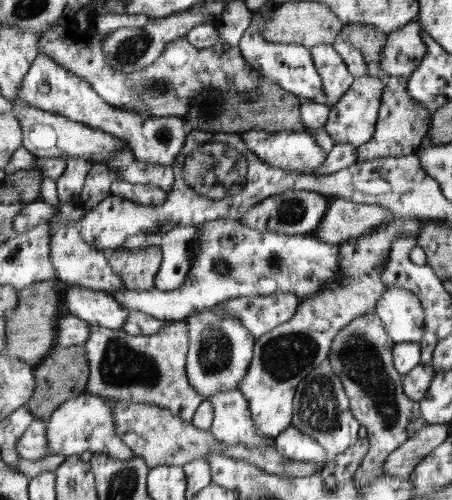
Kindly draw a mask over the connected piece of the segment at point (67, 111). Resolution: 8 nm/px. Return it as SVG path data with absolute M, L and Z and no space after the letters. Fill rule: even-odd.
M38 55L32 63L23 80L23 86L19 90L18 99L24 100L26 104L38 110L82 122L84 126L90 126L92 130L114 134L116 138L127 142L127 148L132 150L138 161L148 162L148 165L173 166L176 156L184 147L184 139L189 131L181 118L143 117L134 111L107 104L87 80L73 75L69 70L49 59L48 55Z

